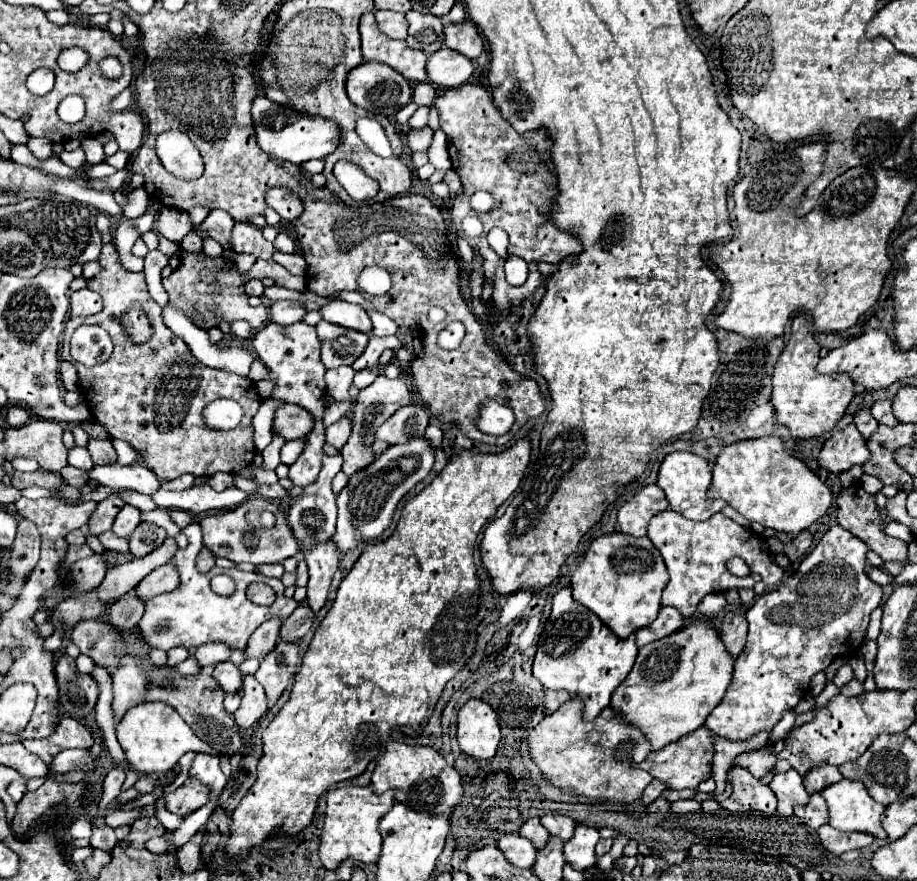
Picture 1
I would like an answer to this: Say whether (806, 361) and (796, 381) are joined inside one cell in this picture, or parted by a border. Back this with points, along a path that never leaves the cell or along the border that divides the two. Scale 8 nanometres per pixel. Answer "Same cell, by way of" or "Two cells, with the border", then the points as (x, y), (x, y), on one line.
Same cell, by way of (798, 372)

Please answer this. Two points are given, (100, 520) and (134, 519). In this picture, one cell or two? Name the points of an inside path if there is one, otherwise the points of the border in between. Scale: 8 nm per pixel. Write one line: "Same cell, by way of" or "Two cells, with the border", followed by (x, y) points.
Two cells, with the border (110, 531), (112, 529), (112, 526), (114, 525), (117, 513), (119, 513), (119, 511), (123, 508), (123, 505), (126, 504)

